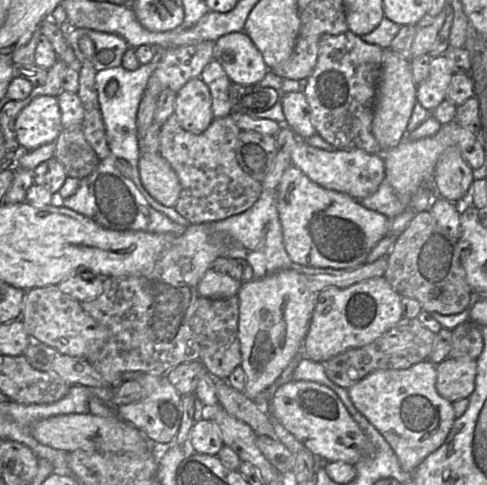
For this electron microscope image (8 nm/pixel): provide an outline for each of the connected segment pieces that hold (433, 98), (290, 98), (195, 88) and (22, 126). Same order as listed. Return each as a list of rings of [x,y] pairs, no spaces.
[[[445,55],[432,57],[428,78],[417,86],[417,101],[432,112],[447,99],[452,76],[453,71]]]
[[[302,91],[281,94],[285,125],[294,131],[300,139],[307,139],[316,130],[311,121],[310,107]]]
[[[200,77],[189,80],[177,92],[174,115],[182,128],[193,134],[209,127],[214,119],[211,93]]]
[[[55,96],[34,98],[15,120],[16,137],[22,151],[55,142],[62,130],[61,112]]]

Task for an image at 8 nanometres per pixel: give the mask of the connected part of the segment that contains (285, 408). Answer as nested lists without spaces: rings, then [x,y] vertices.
[[[292,380],[275,391],[267,412],[319,459],[355,465],[367,453],[367,439],[360,426],[336,393],[324,385]]]

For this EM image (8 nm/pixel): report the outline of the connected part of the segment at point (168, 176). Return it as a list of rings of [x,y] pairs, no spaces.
[[[142,152],[138,169],[140,180],[148,193],[160,204],[175,207],[181,184],[169,162],[159,152]]]

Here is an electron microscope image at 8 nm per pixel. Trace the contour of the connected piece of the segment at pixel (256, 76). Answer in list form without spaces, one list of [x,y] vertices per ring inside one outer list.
[[[244,31],[217,39],[213,59],[221,64],[231,82],[237,84],[255,84],[269,70],[261,52]]]

